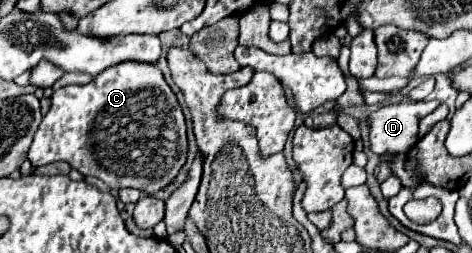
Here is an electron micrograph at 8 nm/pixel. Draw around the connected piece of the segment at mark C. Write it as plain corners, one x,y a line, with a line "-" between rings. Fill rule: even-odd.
123,62
123,66
105,70
85,86
65,86
55,90
51,96
51,110
43,116
43,122
33,136
27,160
33,168
63,160
73,170
79,170
83,176
95,176
113,190
137,188
145,194
155,194
177,178
187,160
185,116
177,96
157,66
145,66
143,62

